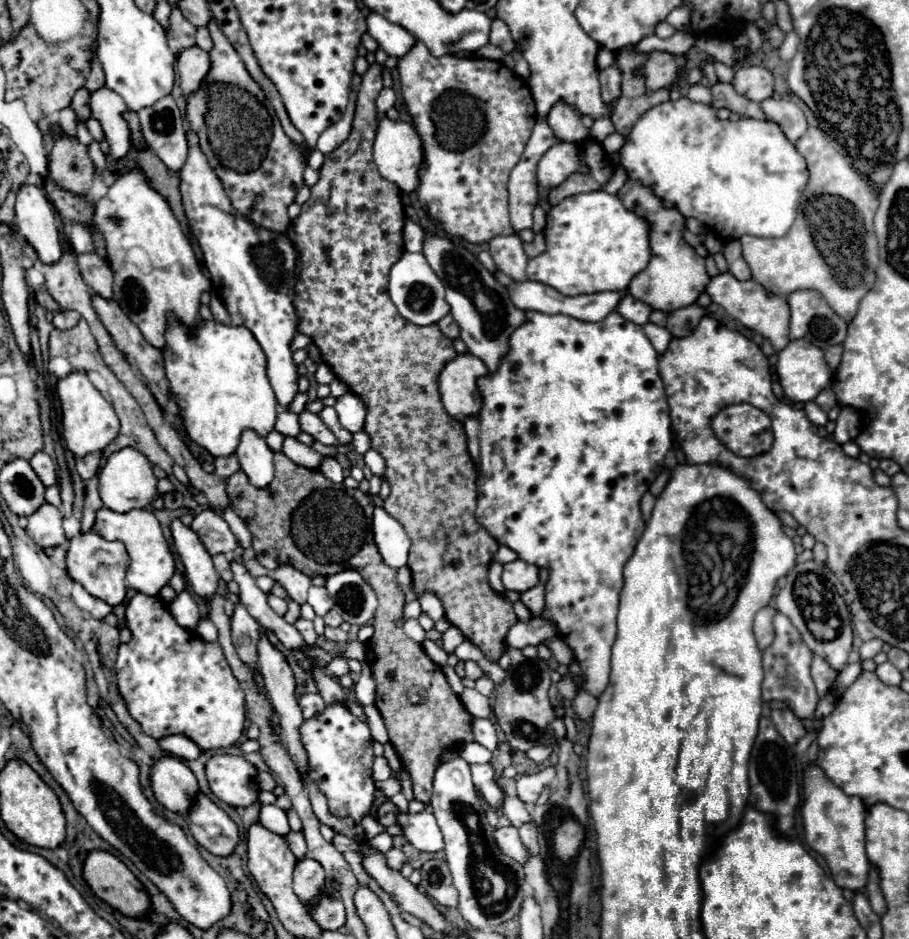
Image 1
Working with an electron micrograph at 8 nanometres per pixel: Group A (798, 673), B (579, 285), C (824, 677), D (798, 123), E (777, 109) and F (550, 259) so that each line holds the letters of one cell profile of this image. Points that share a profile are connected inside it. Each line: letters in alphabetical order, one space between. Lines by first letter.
A
B F
C
D E

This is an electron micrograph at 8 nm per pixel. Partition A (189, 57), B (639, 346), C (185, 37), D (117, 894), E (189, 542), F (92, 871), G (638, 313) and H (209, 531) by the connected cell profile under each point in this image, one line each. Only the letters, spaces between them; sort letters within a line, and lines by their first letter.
A
B
C
D F
E
G
H

